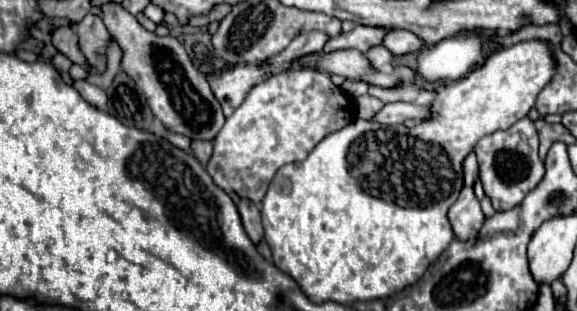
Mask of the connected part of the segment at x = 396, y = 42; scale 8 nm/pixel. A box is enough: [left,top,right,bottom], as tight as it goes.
[384,29,424,55]

